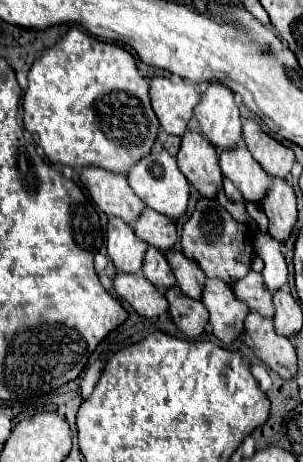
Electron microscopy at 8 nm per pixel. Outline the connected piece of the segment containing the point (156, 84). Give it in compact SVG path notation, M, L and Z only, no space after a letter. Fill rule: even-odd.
M163 75L151 79L149 85L151 105L165 133L169 135L185 133L187 123L193 115L193 107L199 101L200 90L205 90L204 84L193 85L193 83L186 83L186 80L173 83L169 77Z

